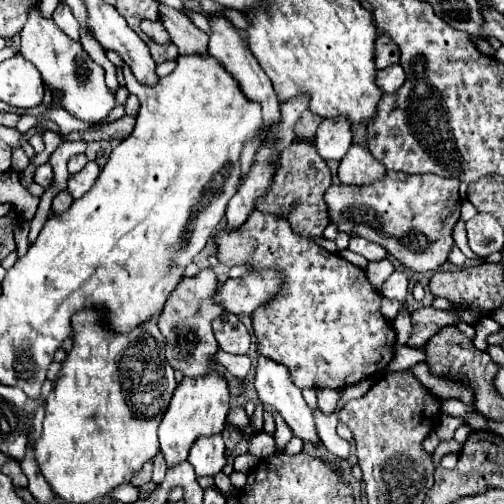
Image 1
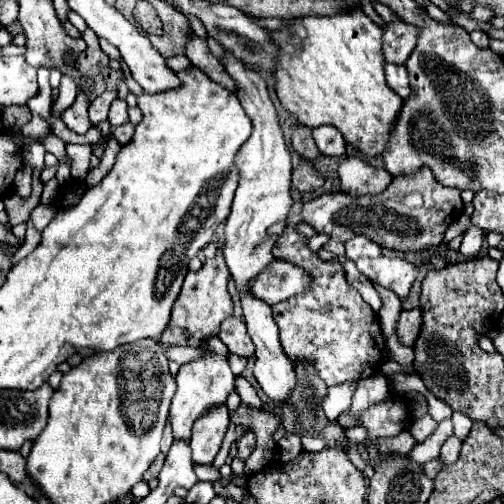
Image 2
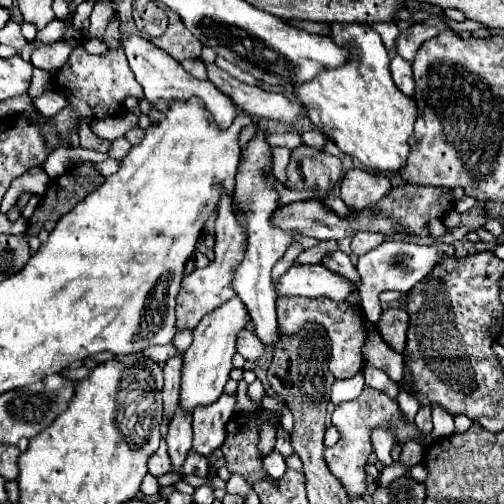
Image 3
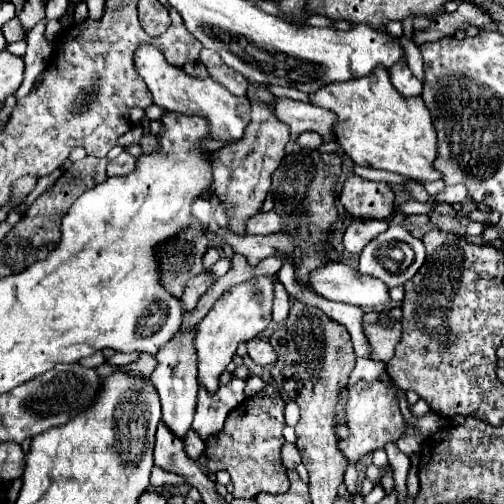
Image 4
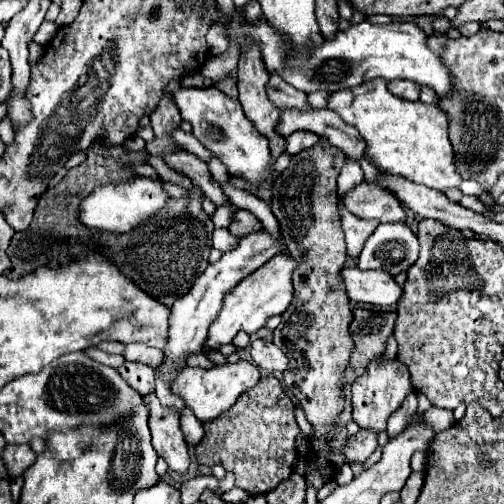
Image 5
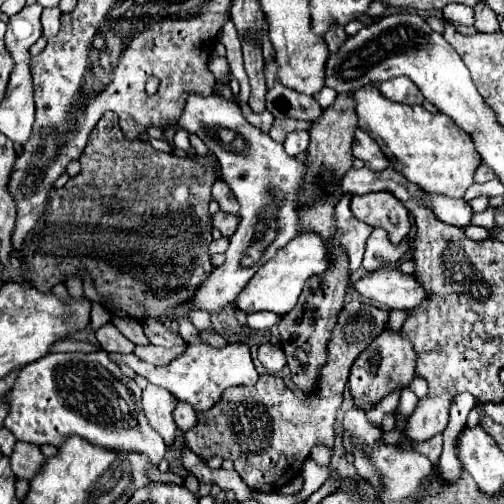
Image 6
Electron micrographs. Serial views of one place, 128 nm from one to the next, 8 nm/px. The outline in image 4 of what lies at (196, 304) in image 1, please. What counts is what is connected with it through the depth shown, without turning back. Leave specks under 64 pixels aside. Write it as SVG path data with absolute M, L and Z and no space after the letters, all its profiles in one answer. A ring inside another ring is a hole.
M250 84L248 98L252 102L252 122L248 124L248 132L234 146L220 148L212 156L214 194L218 196L220 202L230 206L230 220L226 228L236 234L246 234L244 224L248 222L248 216L254 216L260 212L272 184L272 174L282 162L284 146L290 140L290 132L286 124L276 120L276 116L272 114L270 102L274 100L274 96L262 84ZM226 172L228 172L228 178L224 178ZM202 272L198 274L196 278L188 280L186 284L186 290L184 290L184 296L180 298L180 302L184 304L184 310L194 310L194 306L198 304L200 296L206 294L206 290L214 284L216 280L212 280L212 276L208 276L208 272Z

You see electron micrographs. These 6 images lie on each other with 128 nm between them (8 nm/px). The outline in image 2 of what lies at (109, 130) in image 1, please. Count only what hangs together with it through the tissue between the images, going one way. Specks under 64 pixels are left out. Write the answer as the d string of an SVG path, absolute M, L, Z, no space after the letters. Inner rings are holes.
M126 122L126 124L122 124L122 126L114 126L112 132L110 132L110 136L112 136L118 144L124 146L124 144L134 136L134 124L132 124L132 122Z

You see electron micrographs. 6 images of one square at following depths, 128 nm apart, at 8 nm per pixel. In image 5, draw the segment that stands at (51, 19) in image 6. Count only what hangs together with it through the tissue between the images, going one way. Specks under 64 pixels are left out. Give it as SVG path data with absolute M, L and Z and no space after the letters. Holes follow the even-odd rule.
M44 22L44 24L40 26L40 30L36 32L36 36L34 36L34 42L36 42L36 44L46 44L48 40L54 38L56 30L58 30L58 26L56 26L54 22Z

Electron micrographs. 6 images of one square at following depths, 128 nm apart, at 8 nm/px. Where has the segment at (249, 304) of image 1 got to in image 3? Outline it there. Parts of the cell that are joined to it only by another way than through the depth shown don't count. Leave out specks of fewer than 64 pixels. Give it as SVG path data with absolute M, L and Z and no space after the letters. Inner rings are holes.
M322 264L310 266L290 266L286 274L274 282L276 296L306 296L306 298L320 298L328 296L332 300L350 300L352 304L360 302L358 286L340 274L330 272Z

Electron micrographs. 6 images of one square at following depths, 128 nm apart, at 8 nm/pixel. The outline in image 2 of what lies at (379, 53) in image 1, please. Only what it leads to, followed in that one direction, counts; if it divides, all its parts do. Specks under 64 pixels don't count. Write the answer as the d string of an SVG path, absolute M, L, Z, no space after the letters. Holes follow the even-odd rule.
M400 20L388 22L382 36L384 60L392 64L404 64L404 60L408 60L408 56L416 46L416 40L418 40L416 32L418 32L416 26L404 24Z

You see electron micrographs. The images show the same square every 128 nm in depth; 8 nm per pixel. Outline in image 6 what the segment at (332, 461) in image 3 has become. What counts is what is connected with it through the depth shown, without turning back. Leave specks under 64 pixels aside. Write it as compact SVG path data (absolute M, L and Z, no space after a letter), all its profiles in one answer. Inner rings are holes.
M390 328L382 332L356 360L356 364L350 370L350 394L354 398L354 406L360 410L366 410L364 404L376 406L382 398L392 394L394 390L408 388L410 382L414 380L414 364L416 364L416 354L412 344L402 338L400 334L394 334Z

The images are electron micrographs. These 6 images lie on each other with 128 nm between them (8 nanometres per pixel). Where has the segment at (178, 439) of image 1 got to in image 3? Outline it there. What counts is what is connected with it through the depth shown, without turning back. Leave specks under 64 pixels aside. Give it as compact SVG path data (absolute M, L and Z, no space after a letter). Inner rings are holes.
M232 298L214 312L206 314L194 330L194 342L182 358L182 380L180 380L180 406L192 414L202 404L212 404L222 396L224 384L230 380L232 356L236 354L236 336L248 322L246 306L240 298Z

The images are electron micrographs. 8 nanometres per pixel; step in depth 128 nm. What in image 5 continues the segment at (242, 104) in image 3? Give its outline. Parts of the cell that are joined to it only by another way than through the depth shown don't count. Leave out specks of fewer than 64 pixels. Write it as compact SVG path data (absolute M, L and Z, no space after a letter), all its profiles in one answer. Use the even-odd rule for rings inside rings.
M288 108L280 116L278 132L282 136L290 136L296 130L310 130L318 136L324 136L332 146L340 148L344 154L352 158L362 158L364 154L364 140L360 138L358 130L350 124L342 122L342 118L328 110L296 110Z

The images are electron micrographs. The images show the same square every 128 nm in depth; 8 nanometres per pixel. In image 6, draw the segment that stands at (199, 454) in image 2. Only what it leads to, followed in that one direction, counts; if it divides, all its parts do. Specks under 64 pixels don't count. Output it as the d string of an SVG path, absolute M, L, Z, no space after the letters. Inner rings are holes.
M208 344L188 346L182 356L172 360L168 366L152 366L138 360L134 354L110 354L114 362L126 362L136 374L144 376L148 382L166 388L178 400L194 406L196 412L204 412L212 408L224 394L226 388L232 386L252 386L258 380L258 372L252 362L250 348L246 344L226 344L224 348L212 348Z

